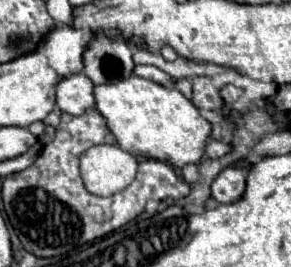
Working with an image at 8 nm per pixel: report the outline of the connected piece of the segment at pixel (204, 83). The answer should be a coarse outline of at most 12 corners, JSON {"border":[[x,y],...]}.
{"border":[[212,78],[192,80],[198,108],[214,110],[222,116],[222,98],[212,86]]}

